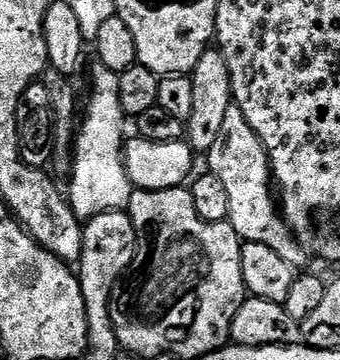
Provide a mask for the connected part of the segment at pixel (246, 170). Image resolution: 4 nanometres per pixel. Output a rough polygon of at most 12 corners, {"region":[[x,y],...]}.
{"region":[[232,104],[205,155],[225,184],[227,221],[302,267],[309,255],[281,217],[271,162]]}

